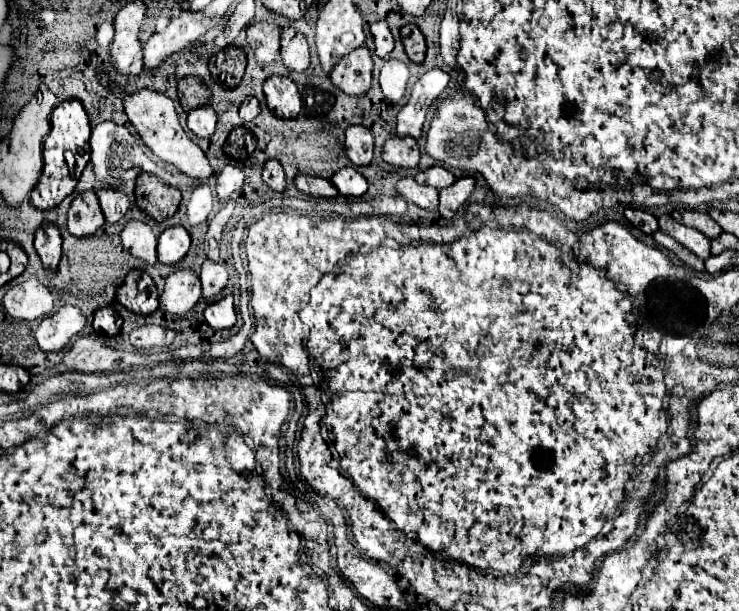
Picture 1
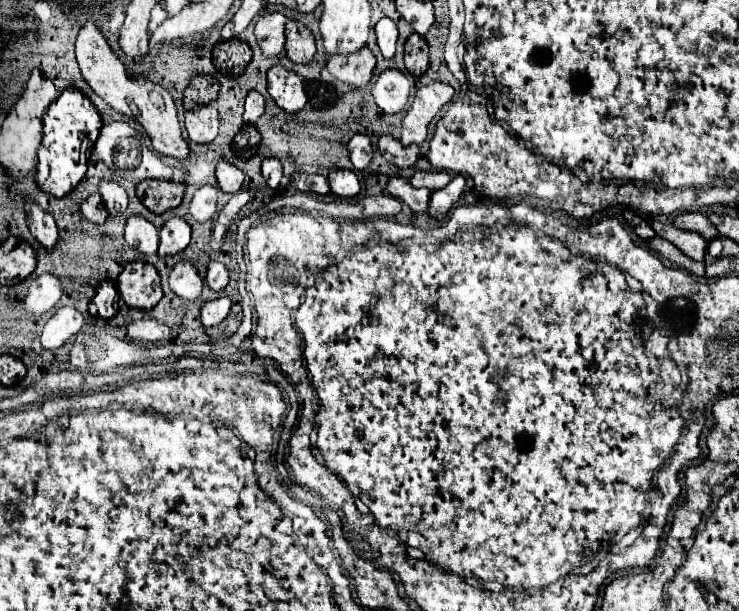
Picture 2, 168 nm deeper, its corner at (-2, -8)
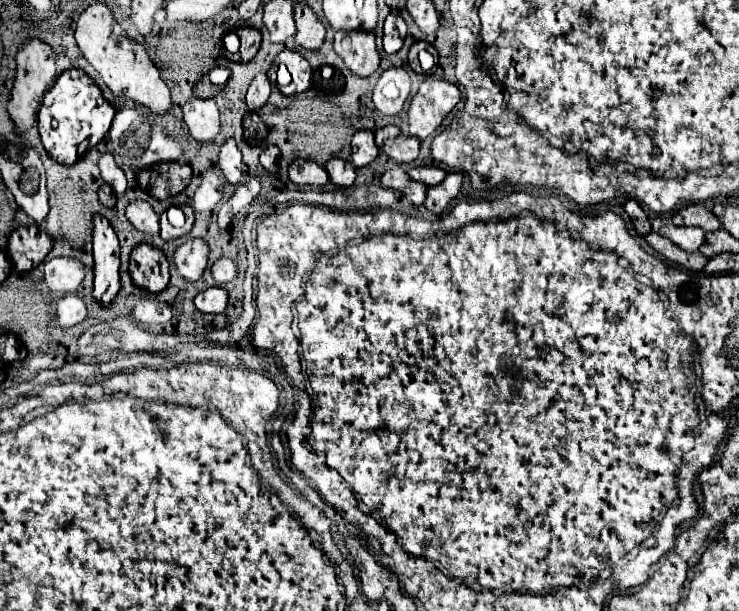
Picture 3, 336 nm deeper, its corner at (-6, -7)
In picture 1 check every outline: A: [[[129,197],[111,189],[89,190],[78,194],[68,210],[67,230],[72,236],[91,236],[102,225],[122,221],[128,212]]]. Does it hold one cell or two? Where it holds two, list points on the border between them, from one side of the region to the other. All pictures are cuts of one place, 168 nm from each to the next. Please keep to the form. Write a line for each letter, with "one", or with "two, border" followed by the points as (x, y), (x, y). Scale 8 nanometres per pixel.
A: two, border (96, 192), (95, 194), (105, 222)

